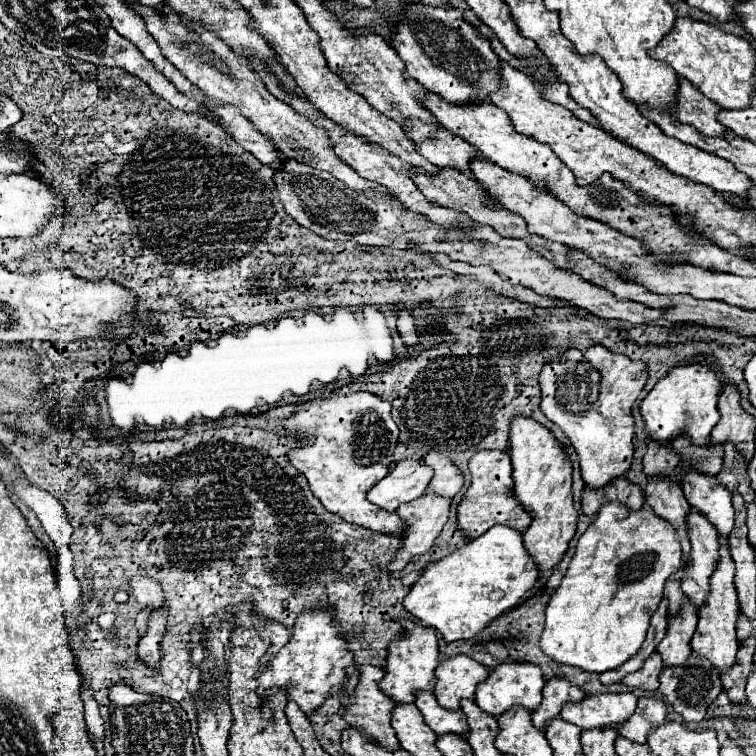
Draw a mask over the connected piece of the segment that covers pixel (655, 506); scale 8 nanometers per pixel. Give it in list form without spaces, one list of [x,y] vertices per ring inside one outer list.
[[[649,479],[645,487],[647,495],[647,505],[663,519],[667,519],[679,535],[681,547],[683,547],[683,557],[689,555],[689,539],[687,539],[687,513],[689,513],[689,503],[681,491],[681,485],[673,479]]]

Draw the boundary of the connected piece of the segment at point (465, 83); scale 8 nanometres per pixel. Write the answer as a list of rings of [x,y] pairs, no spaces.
[[[423,3],[405,5],[399,17],[393,23],[395,33],[391,47],[399,53],[407,67],[407,75],[419,81],[427,91],[433,91],[445,97],[449,103],[467,103],[467,101],[489,101],[489,93],[499,87],[499,63],[501,59],[491,49],[489,39],[477,35],[477,29],[463,19],[463,11],[453,7],[431,7]]]

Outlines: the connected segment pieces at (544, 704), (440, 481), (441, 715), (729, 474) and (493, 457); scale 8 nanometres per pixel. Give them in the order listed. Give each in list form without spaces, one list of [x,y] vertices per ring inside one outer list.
[[[549,679],[543,687],[543,701],[541,701],[541,707],[537,707],[537,711],[531,713],[531,721],[537,729],[545,729],[545,721],[547,719],[553,719],[559,715],[561,707],[567,703],[567,701],[581,701],[585,697],[585,693],[569,683],[567,679]]]
[[[431,451],[427,453],[425,463],[435,469],[435,475],[427,487],[429,491],[443,495],[443,497],[455,497],[461,491],[463,475],[459,467],[447,455],[441,455],[439,451]]]
[[[417,691],[417,701],[415,705],[419,707],[419,711],[425,717],[425,723],[437,733],[437,735],[445,735],[445,733],[457,733],[457,735],[467,735],[469,733],[469,725],[465,719],[463,711],[445,711],[435,695],[431,691]]]
[[[733,443],[725,445],[725,459],[723,459],[723,469],[717,475],[719,483],[723,483],[729,491],[737,493],[751,493],[751,481],[747,475],[747,463],[741,459],[741,453]]]
[[[477,451],[469,461],[469,471],[473,475],[465,497],[457,507],[457,525],[469,537],[479,537],[493,525],[509,525],[517,531],[525,531],[531,525],[531,515],[519,505],[513,493],[513,479],[511,479],[511,457],[507,451]]]

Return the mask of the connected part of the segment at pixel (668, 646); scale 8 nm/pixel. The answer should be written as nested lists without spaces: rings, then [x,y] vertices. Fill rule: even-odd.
[[[685,597],[677,615],[669,617],[667,633],[663,641],[657,645],[657,651],[663,657],[665,665],[681,665],[691,655],[691,637],[697,627],[697,607],[693,607],[691,599]]]

